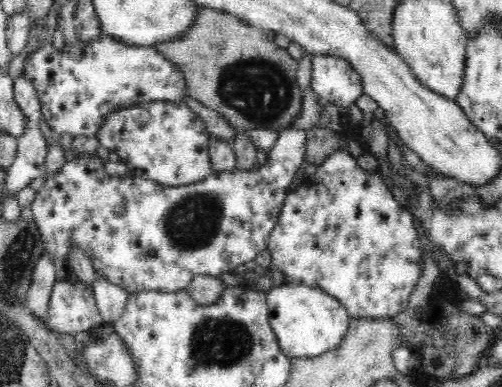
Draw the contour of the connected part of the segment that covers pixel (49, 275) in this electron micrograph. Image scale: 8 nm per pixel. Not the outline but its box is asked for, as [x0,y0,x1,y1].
[25,252,56,318]

